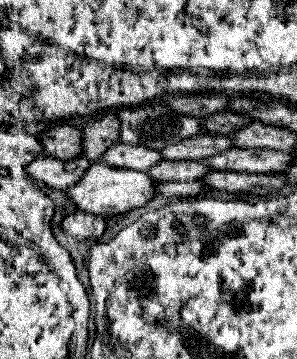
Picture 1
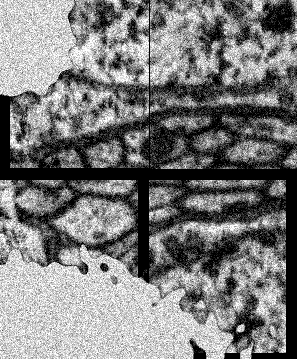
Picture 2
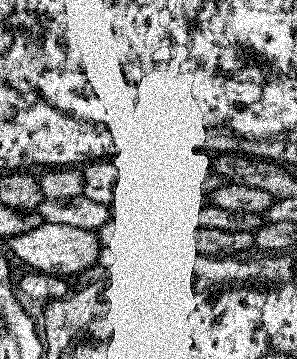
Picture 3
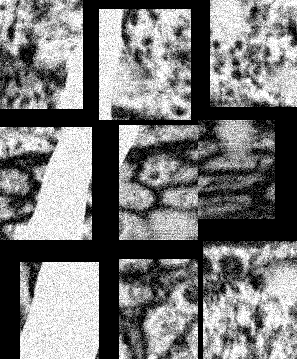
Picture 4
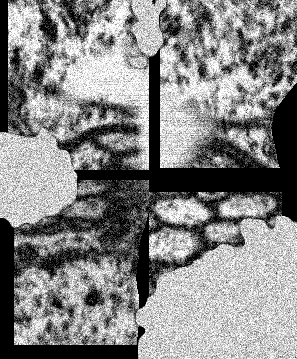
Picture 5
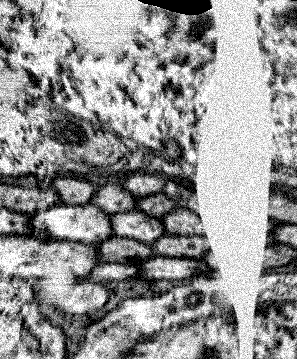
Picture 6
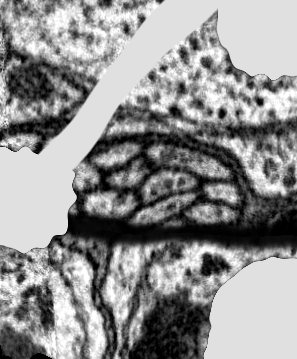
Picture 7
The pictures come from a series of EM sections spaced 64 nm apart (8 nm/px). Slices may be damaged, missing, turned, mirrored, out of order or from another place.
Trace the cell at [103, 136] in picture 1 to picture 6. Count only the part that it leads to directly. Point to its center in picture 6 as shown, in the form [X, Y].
[75, 192]

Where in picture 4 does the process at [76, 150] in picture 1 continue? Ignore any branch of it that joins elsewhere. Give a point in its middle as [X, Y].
[10, 180]

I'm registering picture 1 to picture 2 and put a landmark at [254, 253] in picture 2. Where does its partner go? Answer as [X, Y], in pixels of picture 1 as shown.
[257, 236]

